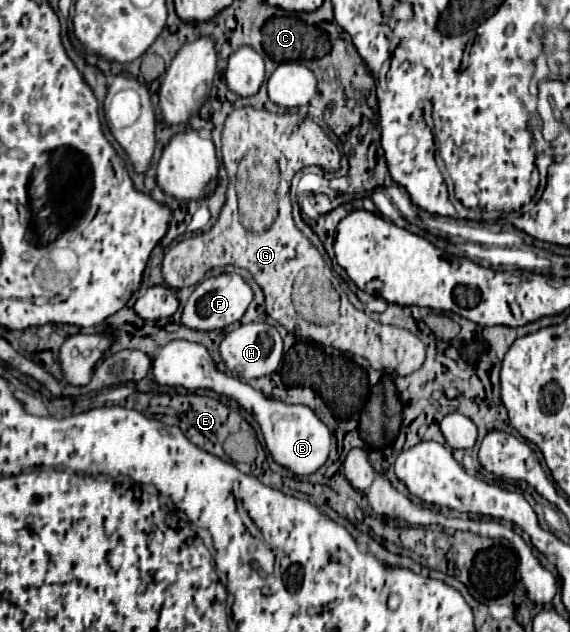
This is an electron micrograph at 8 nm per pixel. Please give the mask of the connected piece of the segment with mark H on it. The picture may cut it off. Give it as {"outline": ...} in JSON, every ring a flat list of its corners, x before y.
{"outline":[[247,323,235,327,231,333,225,335,225,339,219,345,221,359,225,361,227,369,241,377,241,379,253,379,253,377,263,377,273,373,283,357,283,337,273,325,267,323]]}

